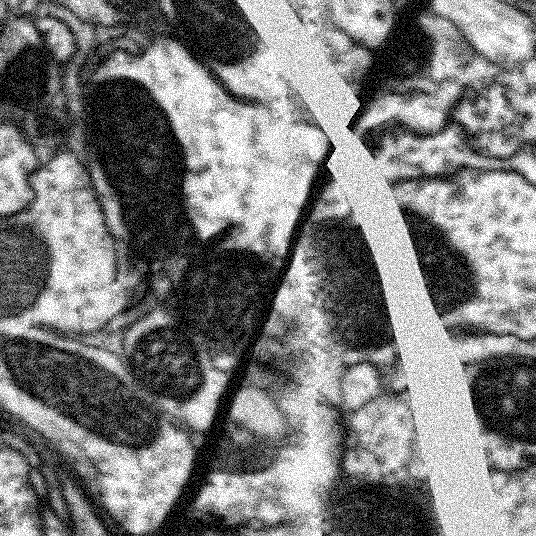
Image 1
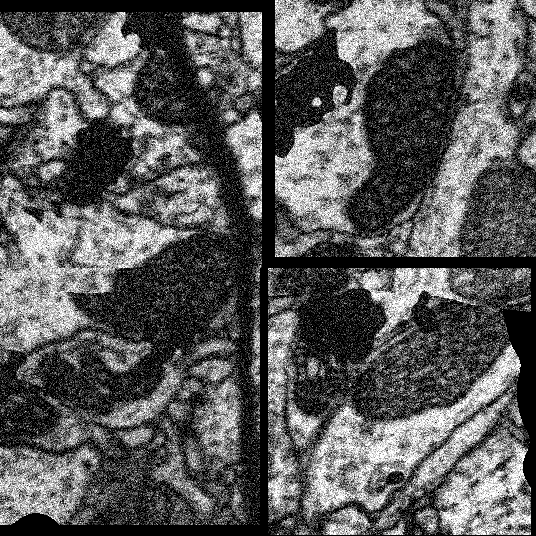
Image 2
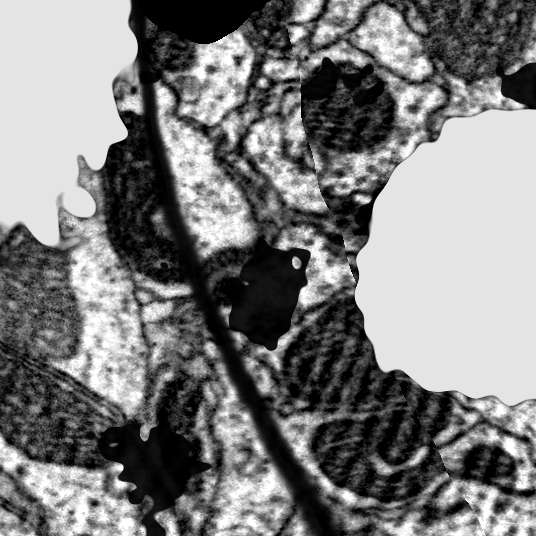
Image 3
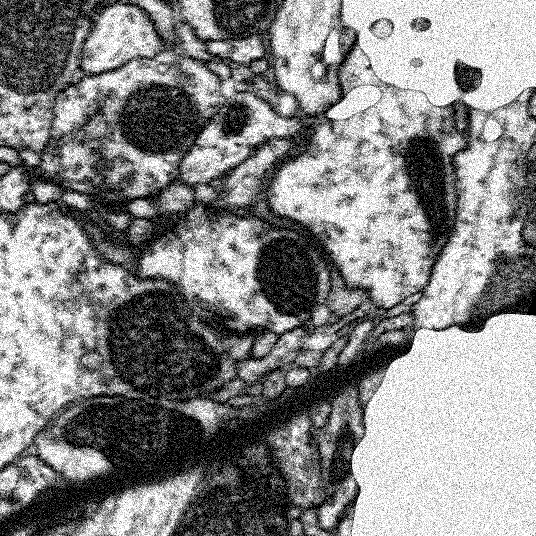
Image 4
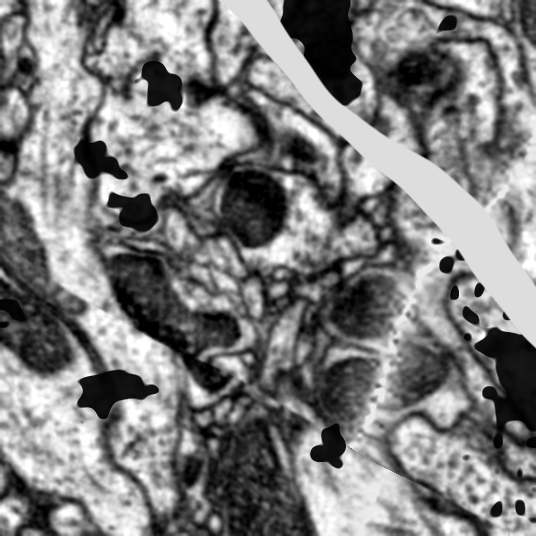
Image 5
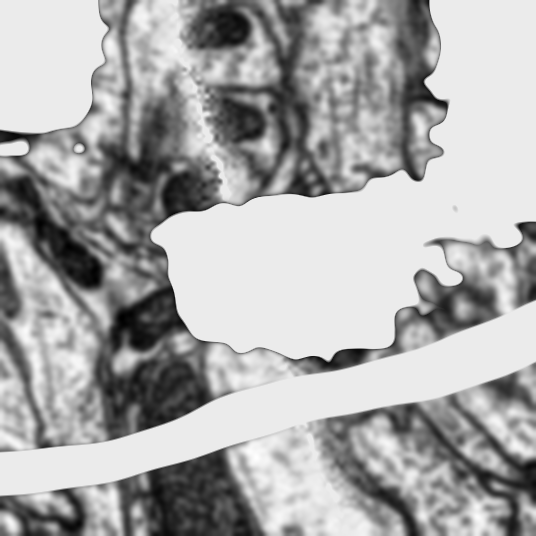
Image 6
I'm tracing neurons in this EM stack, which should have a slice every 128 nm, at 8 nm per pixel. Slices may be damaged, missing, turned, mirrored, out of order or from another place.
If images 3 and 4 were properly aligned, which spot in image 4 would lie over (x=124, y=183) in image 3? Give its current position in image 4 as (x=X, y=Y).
(x=437, y=195)

